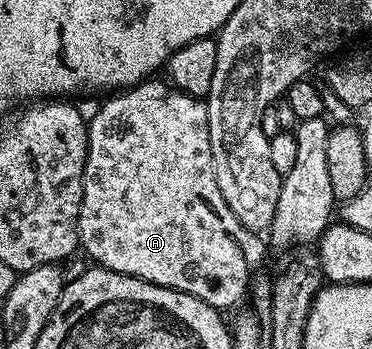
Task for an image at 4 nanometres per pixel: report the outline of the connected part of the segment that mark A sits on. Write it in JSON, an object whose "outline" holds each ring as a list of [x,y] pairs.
{"outline":[[[150,77],[144,83],[136,83],[134,87],[127,87],[110,94],[106,98],[110,99],[94,113],[93,119],[91,115],[88,120],[89,144],[83,173],[83,201],[79,205],[79,225],[77,226],[79,247],[82,252],[86,251],[84,254],[98,267],[105,267],[115,273],[142,279],[151,285],[182,291],[218,309],[233,307],[236,303],[244,301],[245,294],[249,291],[249,278],[253,275],[253,266],[265,259],[266,244],[260,234],[247,230],[239,221],[239,217],[235,217],[235,213],[231,213],[231,209],[219,189],[211,153],[211,133],[207,121],[206,104],[198,96],[183,93],[172,83],[168,81],[160,83],[159,80],[160,78]]]}

